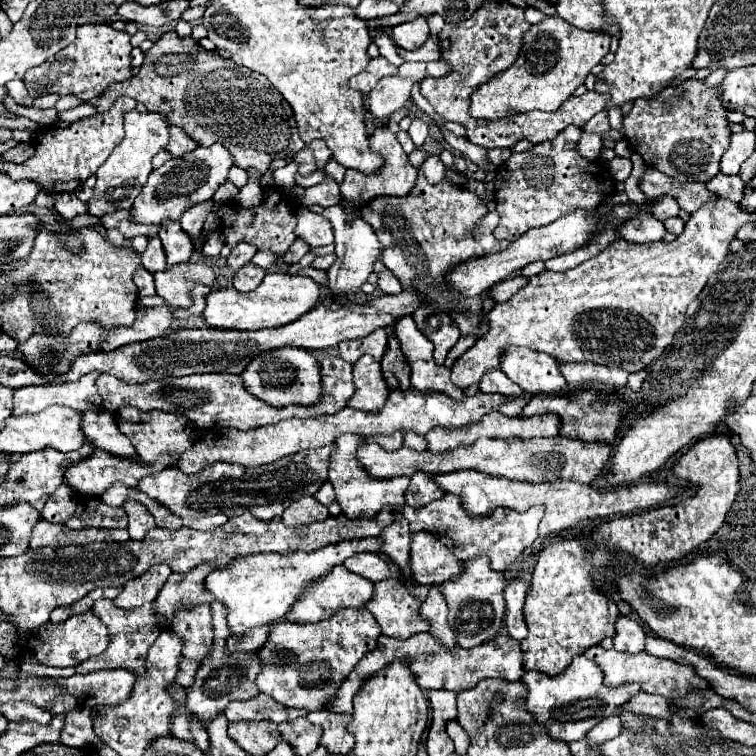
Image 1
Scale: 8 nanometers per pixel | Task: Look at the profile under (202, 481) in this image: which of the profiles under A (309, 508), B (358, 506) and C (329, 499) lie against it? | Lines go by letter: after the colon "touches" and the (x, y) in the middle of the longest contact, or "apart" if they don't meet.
A: touches (295, 500)
B: touches (328, 461)
C: touches (320, 487)

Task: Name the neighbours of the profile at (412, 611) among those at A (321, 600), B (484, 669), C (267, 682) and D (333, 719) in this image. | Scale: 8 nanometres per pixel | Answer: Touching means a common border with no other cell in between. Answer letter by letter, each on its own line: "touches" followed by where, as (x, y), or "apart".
A: touches (372, 596)
B: touches (401, 638)
C: touches (375, 619)
D: apart

